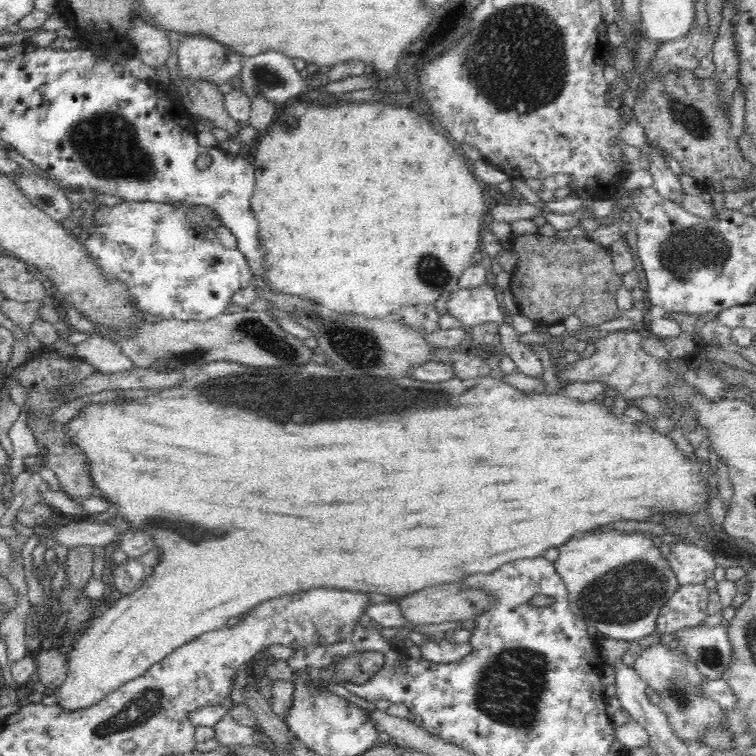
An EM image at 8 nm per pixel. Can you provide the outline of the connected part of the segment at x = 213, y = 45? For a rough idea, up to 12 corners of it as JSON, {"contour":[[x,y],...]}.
{"contour":[[210,36],[178,46],[179,74],[230,81],[245,56]]}

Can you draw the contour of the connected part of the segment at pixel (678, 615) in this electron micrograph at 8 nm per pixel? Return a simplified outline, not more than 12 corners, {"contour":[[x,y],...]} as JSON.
{"contour":[[681,586],[657,618],[657,632],[699,626],[711,589]]}

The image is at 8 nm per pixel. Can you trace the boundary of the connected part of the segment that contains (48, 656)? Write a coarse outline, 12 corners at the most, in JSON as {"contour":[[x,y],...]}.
{"contour":[[66,651],[37,653],[39,681],[56,690],[66,678]]}

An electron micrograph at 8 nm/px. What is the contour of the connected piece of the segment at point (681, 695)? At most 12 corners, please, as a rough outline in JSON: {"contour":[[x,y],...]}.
{"contour":[[664,642],[633,667],[691,751],[734,752],[729,711],[685,647]]}

